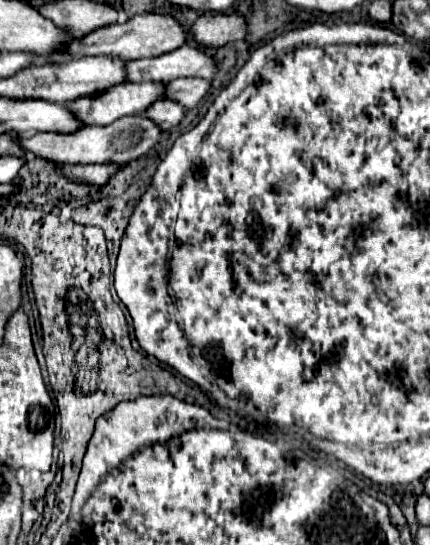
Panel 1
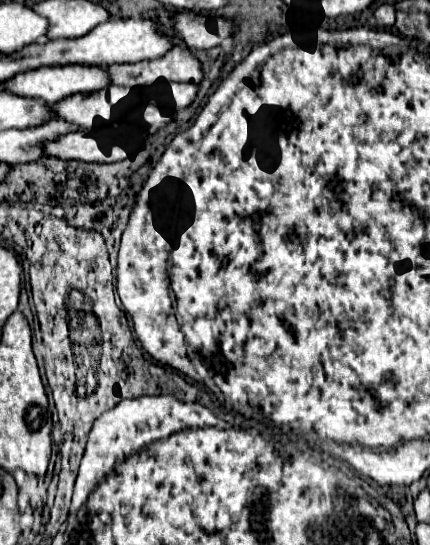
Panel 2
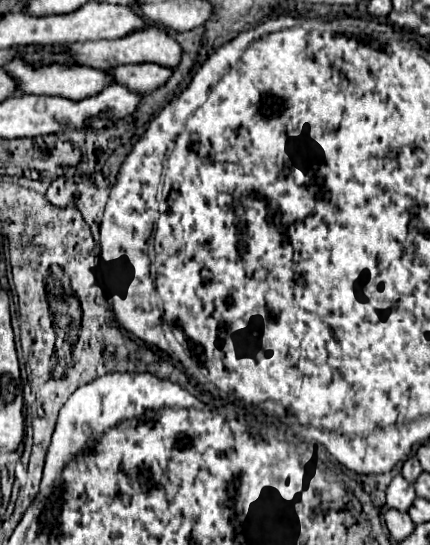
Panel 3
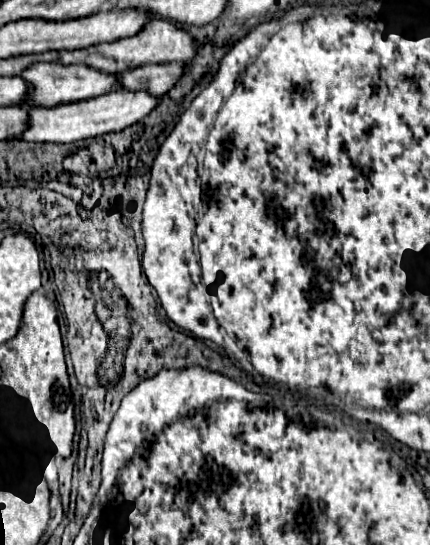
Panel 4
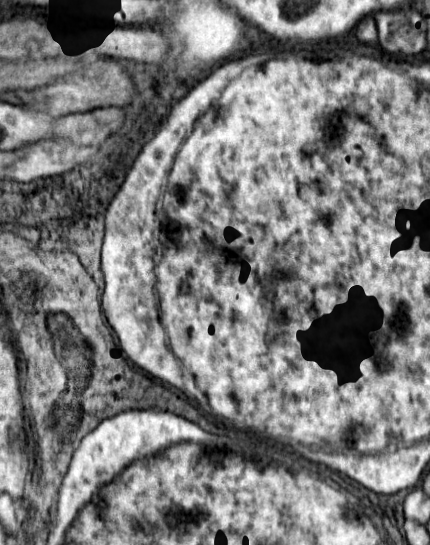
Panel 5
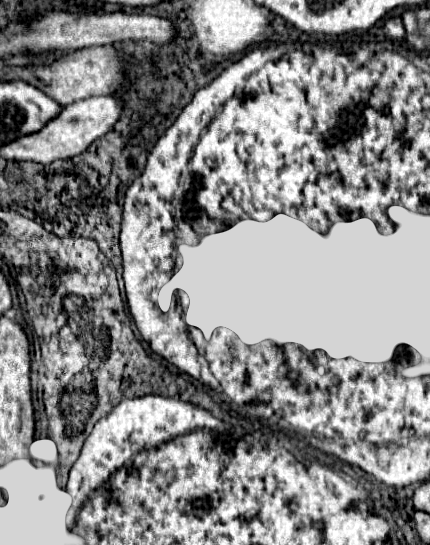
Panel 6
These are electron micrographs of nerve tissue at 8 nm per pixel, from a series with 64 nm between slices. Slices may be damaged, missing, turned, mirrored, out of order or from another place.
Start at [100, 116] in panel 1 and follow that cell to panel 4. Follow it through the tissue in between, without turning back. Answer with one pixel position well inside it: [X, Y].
[53, 84]

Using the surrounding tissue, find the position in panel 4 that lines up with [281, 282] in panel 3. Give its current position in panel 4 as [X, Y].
[326, 266]

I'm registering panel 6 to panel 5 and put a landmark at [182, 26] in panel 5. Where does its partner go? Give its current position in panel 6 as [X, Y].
[208, 13]

